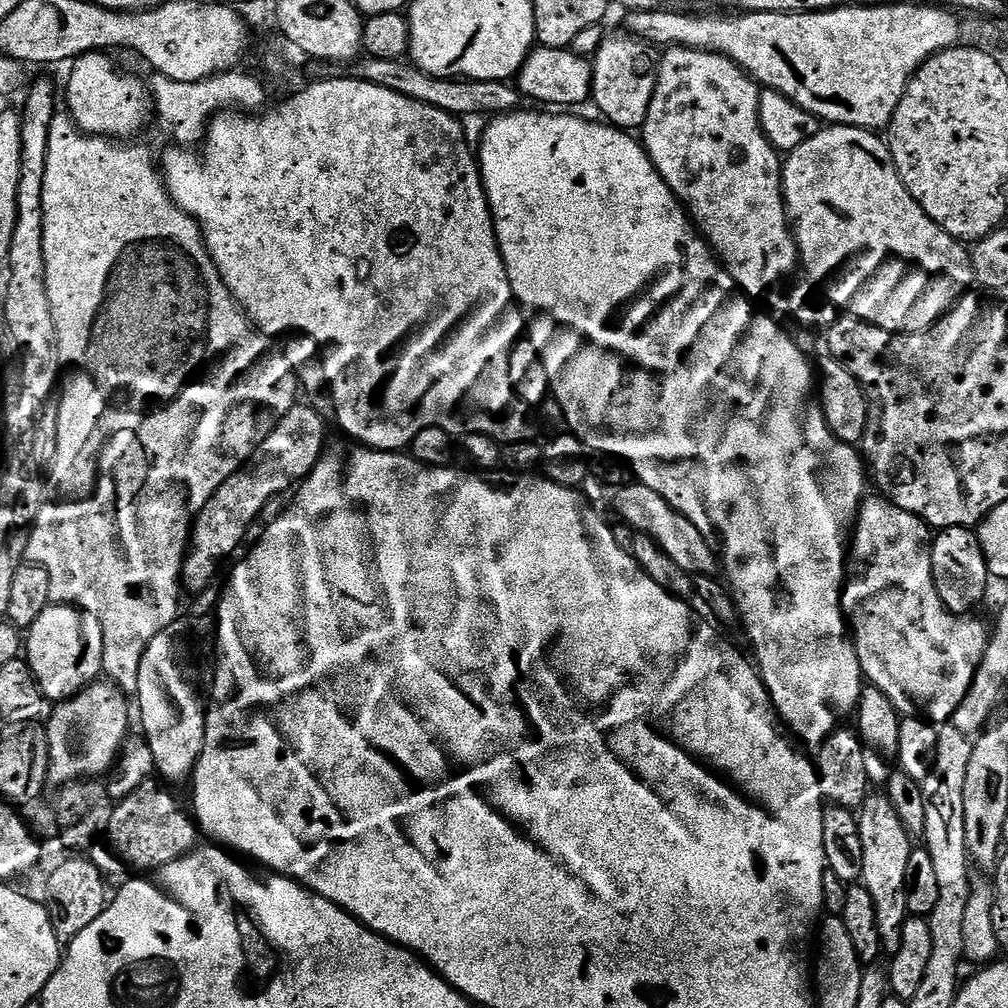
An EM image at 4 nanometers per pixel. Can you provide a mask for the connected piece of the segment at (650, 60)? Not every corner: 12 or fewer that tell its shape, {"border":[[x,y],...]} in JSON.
{"border":[[609,35],[591,57],[591,103],[613,128],[640,130],[658,52]]}

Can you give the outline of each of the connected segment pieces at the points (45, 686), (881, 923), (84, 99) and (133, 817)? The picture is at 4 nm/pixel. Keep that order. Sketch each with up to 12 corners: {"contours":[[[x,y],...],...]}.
{"contours":[[[52,604],[26,630],[45,701],[101,675],[100,626]],[[887,795],[858,809],[860,880],[883,951],[900,949],[914,849]],[[111,55],[71,65],[67,115],[86,136],[124,140],[150,92]],[[156,782],[113,807],[90,849],[101,874],[152,874],[197,847]]]}

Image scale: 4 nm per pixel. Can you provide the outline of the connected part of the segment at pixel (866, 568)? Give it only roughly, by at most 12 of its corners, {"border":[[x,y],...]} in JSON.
{"border":[[865,499],[840,594],[863,679],[939,726],[989,625],[944,607],[923,520]]}

